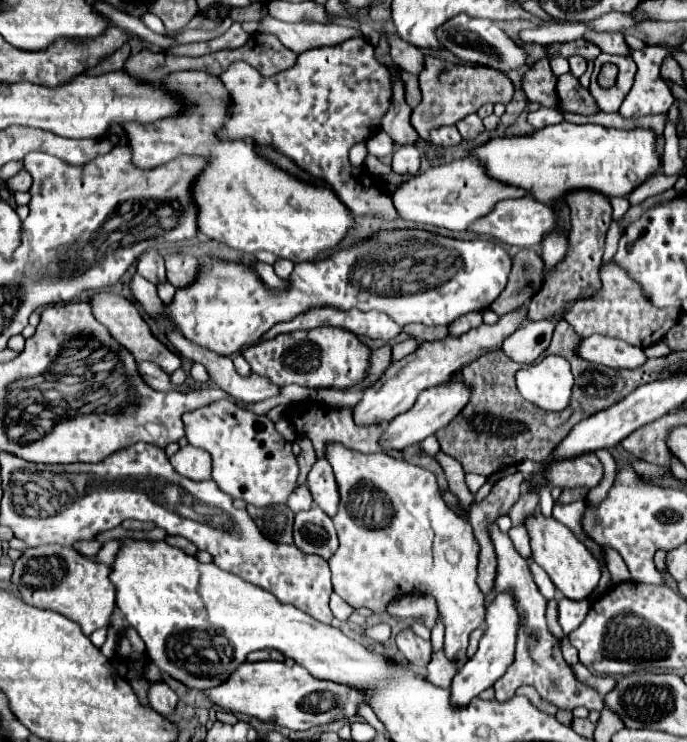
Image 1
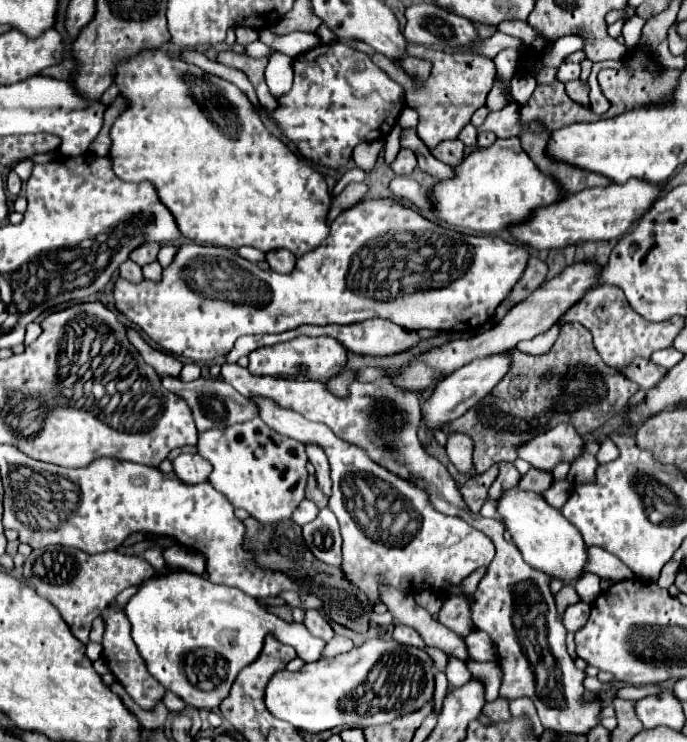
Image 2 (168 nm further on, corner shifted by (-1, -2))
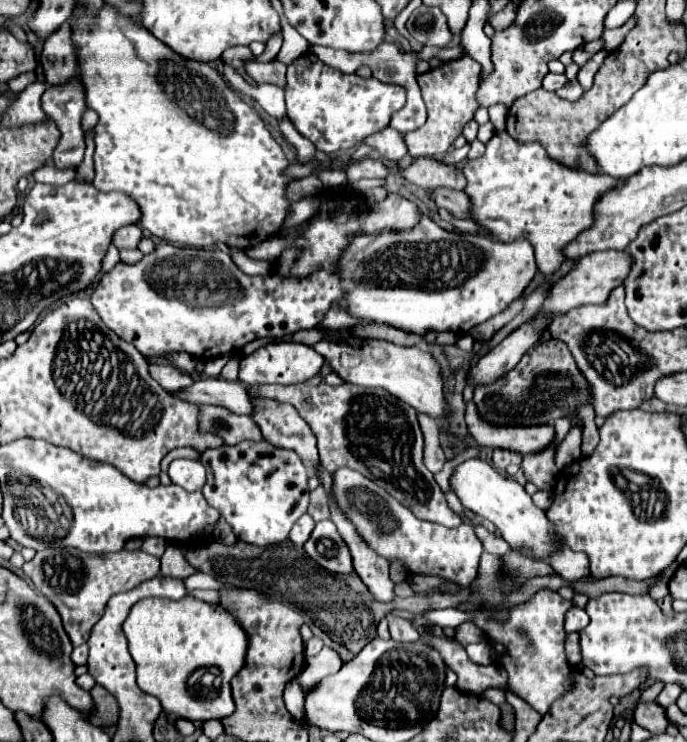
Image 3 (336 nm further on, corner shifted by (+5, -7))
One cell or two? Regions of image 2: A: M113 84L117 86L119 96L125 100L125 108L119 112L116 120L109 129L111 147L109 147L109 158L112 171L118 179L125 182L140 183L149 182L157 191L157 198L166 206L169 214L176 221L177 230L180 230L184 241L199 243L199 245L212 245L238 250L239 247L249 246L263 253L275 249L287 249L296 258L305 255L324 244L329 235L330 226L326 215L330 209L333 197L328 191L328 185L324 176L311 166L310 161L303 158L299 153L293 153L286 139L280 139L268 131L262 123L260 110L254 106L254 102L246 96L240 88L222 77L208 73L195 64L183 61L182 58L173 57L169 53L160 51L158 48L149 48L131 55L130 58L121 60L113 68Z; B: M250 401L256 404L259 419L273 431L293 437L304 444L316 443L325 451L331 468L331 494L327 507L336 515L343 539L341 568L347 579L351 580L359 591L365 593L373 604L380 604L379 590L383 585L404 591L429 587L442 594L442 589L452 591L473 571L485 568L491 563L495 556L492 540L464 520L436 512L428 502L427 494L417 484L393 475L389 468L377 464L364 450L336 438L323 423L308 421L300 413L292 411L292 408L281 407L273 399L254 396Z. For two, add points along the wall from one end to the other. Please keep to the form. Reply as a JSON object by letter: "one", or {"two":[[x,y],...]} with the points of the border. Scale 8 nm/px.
{"A":"one","B":"one"}

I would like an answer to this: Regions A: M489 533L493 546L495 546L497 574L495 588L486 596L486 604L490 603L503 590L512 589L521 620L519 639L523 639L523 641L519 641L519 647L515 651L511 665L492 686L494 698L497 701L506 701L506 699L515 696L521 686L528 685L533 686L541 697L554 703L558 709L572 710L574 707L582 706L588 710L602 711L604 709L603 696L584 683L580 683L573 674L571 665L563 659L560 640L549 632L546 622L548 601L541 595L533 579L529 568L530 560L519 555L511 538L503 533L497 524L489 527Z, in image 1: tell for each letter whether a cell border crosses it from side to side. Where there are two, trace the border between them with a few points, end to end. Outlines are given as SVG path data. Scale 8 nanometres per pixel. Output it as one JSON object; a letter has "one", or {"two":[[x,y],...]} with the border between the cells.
{"A":"one"}

